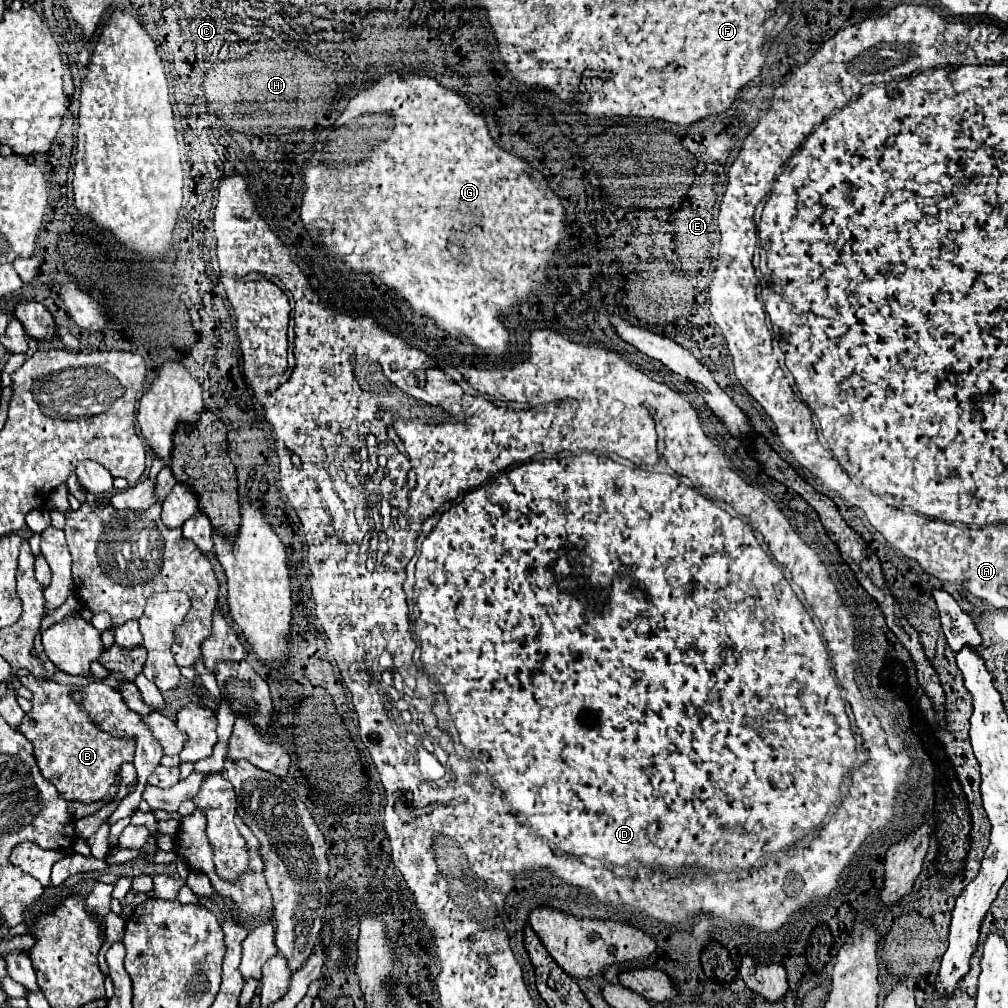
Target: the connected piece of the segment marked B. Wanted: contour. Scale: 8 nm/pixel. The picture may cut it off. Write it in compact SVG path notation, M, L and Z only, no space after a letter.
M22 676L20 682L32 692L32 710L24 716L18 732L34 744L34 758L42 776L56 786L62 798L68 802L112 802L116 798L116 776L124 762L134 760L134 742L130 738L118 738L98 730L90 722L80 702L70 698L70 686L56 684L34 676Z

